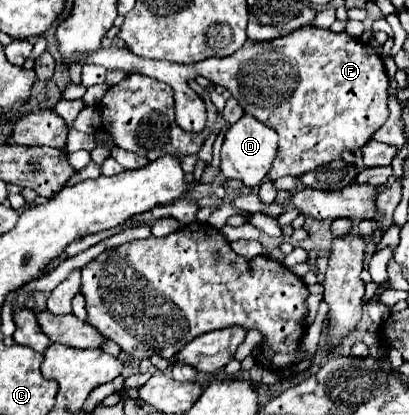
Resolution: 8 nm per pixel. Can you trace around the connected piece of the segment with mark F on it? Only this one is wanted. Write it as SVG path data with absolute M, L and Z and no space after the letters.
M302 27L292 31L290 35L284 35L280 39L272 39L268 43L256 43L246 41L236 55L230 57L216 57L216 59L204 59L200 63L172 63L172 61L158 61L158 59L142 59L128 49L116 49L116 47L100 47L96 51L90 51L86 57L82 57L88 65L100 65L106 69L118 69L126 75L138 73L138 75L150 75L158 81L164 81L172 85L174 91L180 91L184 83L196 77L206 77L214 85L226 87L232 97L238 101L238 105L244 109L244 113L252 115L254 119L266 123L278 133L278 153L270 167L268 179L276 181L280 177L292 175L300 177L306 171L312 171L324 163L330 163L332 159L340 159L344 151L354 151L364 147L364 143L370 141L372 133L384 125L388 119L388 75L384 69L382 57L376 53L374 47L360 43L358 39L352 39L348 33L332 33L328 29L316 29L316 27Z

